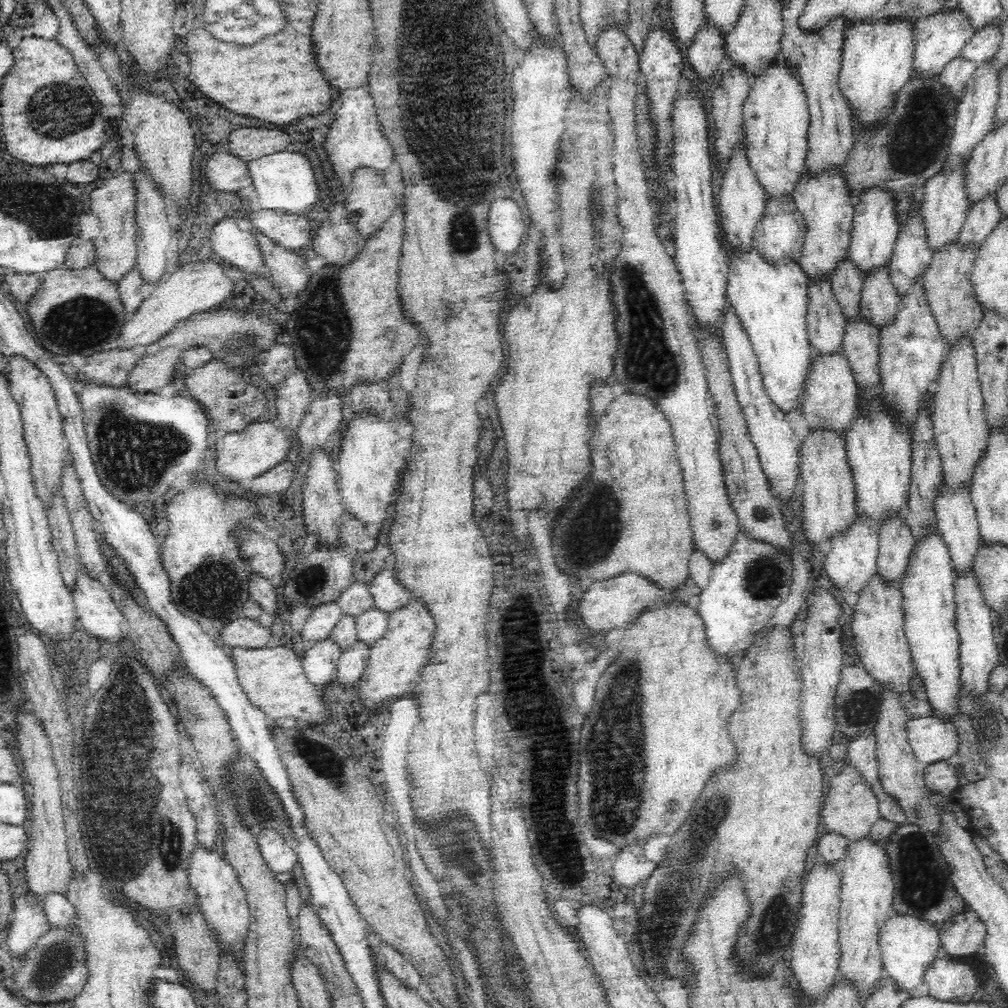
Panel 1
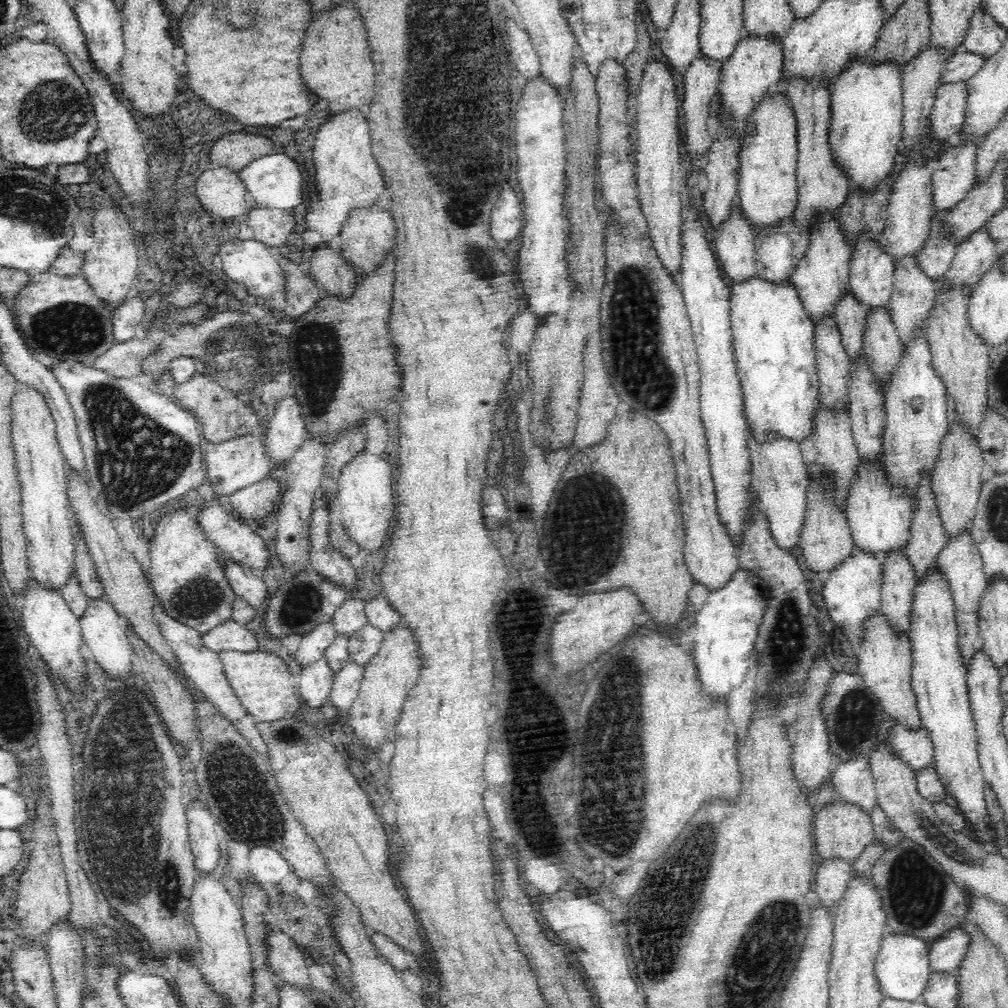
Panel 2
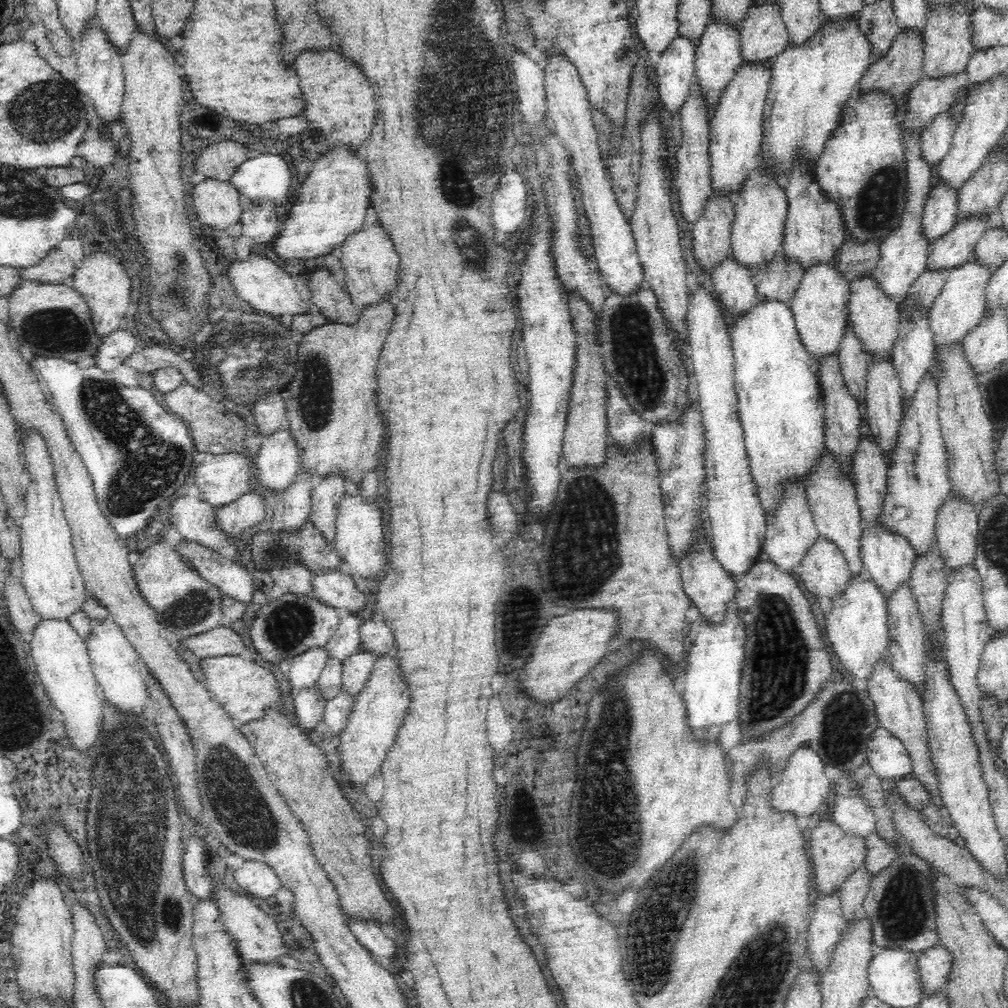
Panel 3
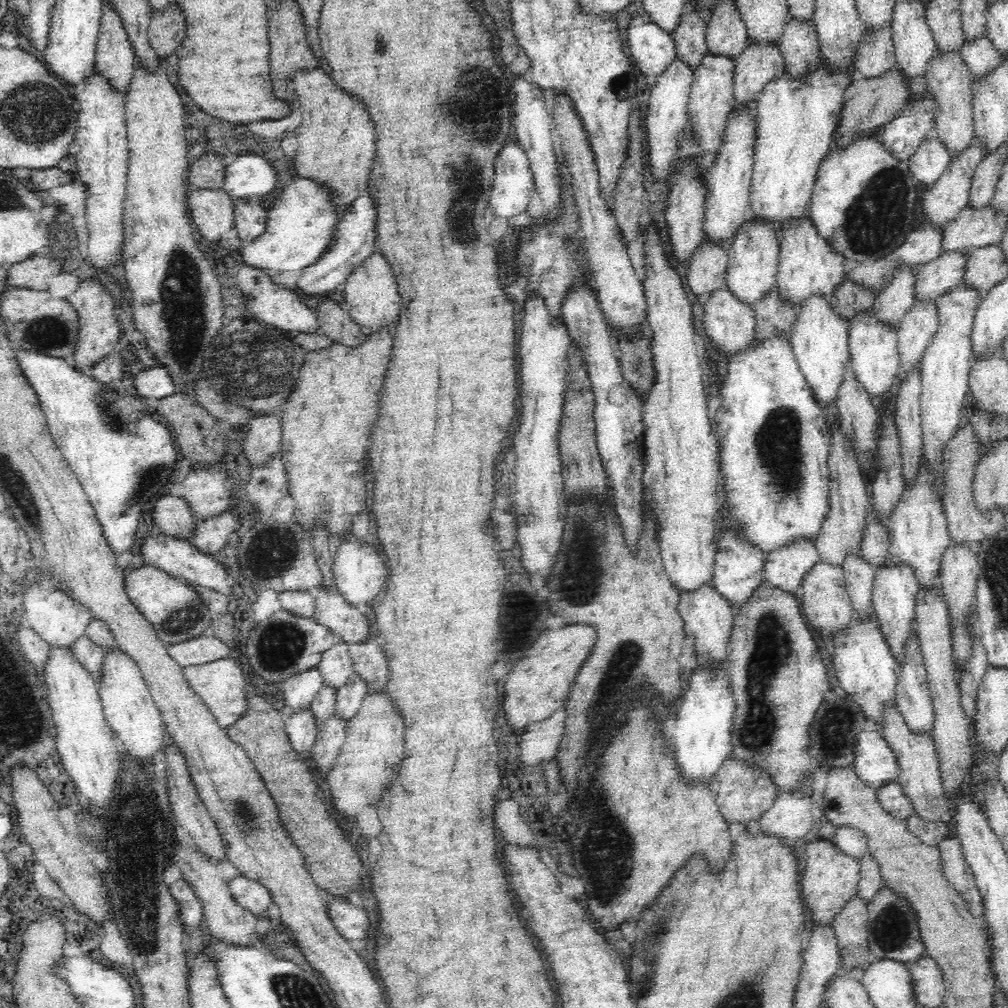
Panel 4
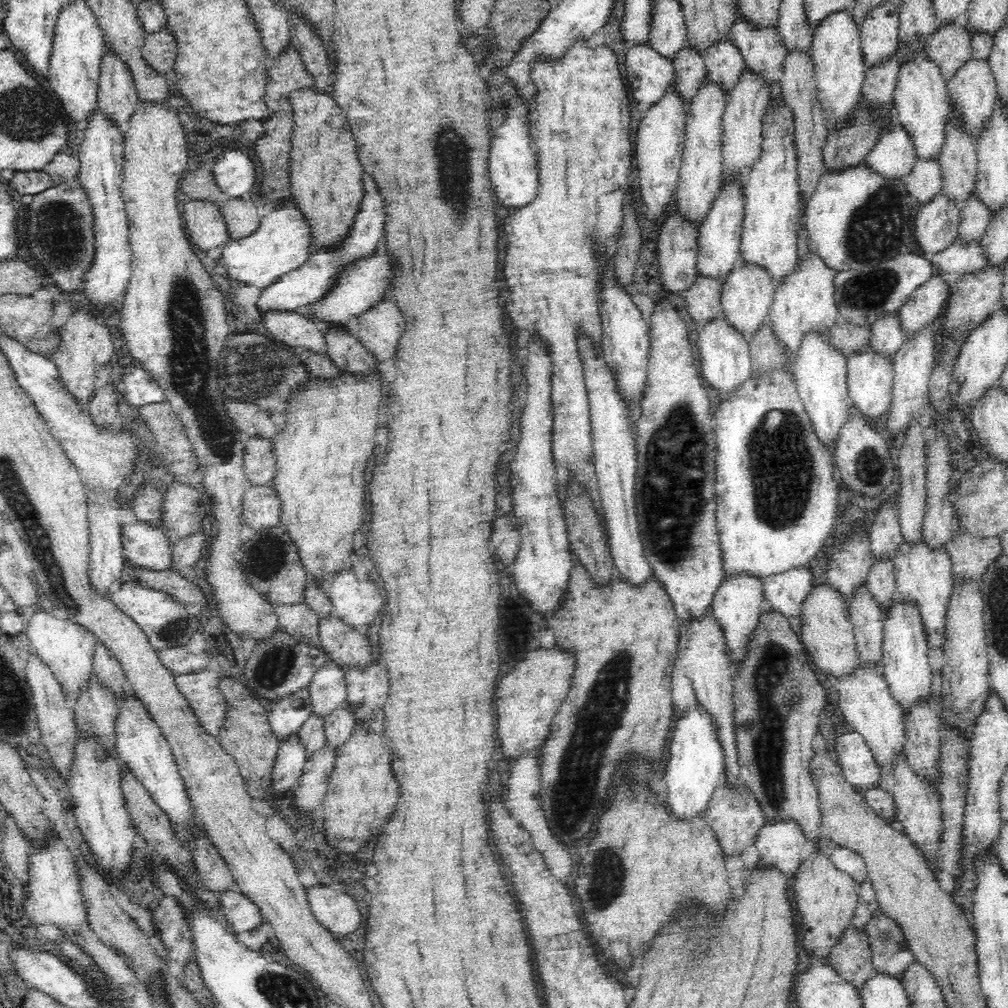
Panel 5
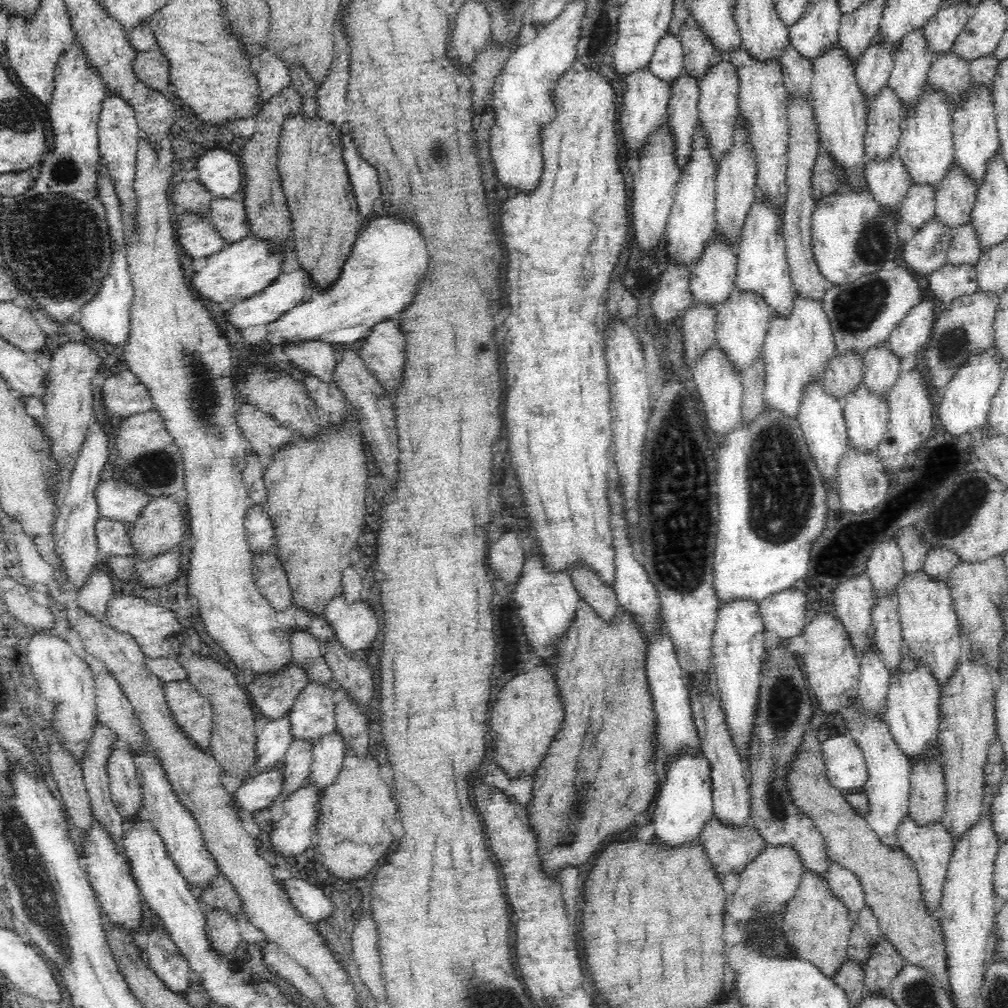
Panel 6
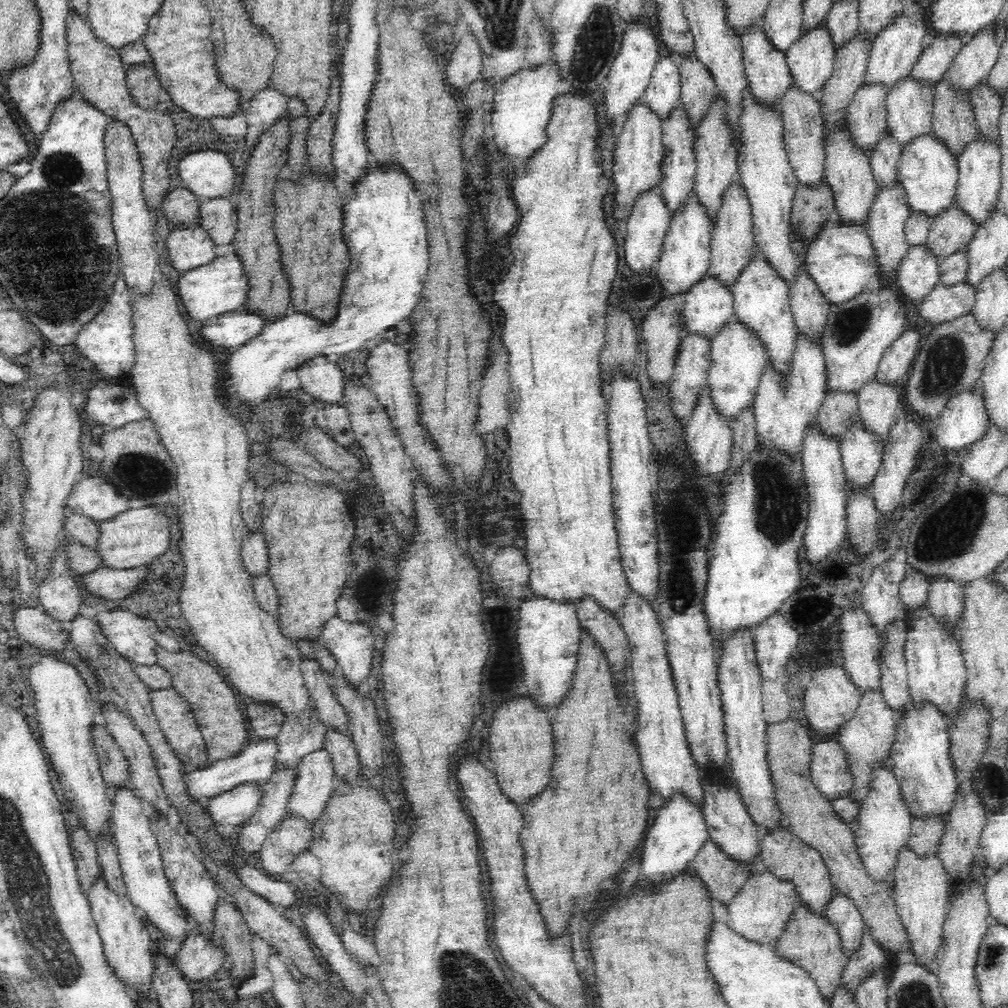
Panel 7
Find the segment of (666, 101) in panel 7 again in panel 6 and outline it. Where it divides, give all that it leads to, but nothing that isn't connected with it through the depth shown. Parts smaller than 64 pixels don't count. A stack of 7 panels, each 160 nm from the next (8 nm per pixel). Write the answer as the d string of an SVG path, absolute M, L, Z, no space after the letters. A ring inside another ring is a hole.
M666 30L657 40L649 68L660 78L666 79L666 83L671 86L674 79L683 72L684 60L684 47L680 35Z

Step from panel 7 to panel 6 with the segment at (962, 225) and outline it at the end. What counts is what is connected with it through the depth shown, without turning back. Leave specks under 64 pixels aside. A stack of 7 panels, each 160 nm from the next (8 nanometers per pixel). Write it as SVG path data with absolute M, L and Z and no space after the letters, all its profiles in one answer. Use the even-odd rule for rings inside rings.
M954 160L937 184L935 215L958 228L971 218L978 185L974 177Z

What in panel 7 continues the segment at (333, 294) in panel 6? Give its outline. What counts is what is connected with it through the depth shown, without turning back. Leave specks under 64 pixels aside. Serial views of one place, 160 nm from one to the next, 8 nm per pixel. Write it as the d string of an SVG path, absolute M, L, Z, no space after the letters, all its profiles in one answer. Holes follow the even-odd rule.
M372 162L368 176L356 184L345 204L343 233L348 242L350 264L341 288L336 314L329 321L320 321L312 313L295 310L293 314L285 313L272 320L258 336L231 351L226 366L224 393L235 398L236 402L241 401L244 406L258 406L274 393L285 371L296 370L301 362L316 355L334 358L352 355L377 341L382 333L394 328L404 318L408 320L414 306L420 302L429 268L429 244L423 213L421 198L404 171L399 168L383 170Z

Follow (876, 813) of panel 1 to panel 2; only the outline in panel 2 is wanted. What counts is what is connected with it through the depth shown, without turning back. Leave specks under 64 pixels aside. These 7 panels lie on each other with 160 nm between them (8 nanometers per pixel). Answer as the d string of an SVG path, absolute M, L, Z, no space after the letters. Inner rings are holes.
M836 800L826 804L814 820L813 836L816 850L823 859L838 855L851 862L851 871L869 872L871 866L887 849L882 839L874 839L871 813L858 803Z

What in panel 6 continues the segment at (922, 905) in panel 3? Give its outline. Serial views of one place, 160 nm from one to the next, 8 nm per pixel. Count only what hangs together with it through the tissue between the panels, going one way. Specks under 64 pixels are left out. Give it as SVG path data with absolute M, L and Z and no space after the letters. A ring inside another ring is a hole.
M882 934L879 939L864 962L864 984L868 987L868 992L889 990L892 981L907 964L888 937Z

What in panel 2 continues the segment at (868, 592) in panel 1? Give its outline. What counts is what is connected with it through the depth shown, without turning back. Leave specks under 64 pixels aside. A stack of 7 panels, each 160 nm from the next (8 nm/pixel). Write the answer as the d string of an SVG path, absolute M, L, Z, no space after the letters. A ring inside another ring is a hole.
M878 609L870 612L861 625L863 633L859 642L857 674L881 700L883 712L894 719L894 724L917 729L921 724L921 717L917 709L917 696L911 684L912 655L909 636L904 631L896 631L888 616Z

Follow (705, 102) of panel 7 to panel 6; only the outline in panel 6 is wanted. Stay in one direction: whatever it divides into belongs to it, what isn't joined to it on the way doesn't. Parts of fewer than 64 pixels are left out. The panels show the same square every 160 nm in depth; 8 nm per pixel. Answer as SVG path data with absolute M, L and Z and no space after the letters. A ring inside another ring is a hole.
M696 20L692 24L684 21L679 35L684 47L684 70L698 77L698 80L712 64L729 57L729 52L721 52L708 37L708 31Z

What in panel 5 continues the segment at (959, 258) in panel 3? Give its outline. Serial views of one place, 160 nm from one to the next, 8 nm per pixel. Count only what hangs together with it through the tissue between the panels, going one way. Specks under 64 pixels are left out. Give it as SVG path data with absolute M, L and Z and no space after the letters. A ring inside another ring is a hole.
M938 271L938 274L928 277L926 282L910 293L906 302L899 308L905 335L928 323L932 324L938 318L940 310L946 307L950 298L953 279Z

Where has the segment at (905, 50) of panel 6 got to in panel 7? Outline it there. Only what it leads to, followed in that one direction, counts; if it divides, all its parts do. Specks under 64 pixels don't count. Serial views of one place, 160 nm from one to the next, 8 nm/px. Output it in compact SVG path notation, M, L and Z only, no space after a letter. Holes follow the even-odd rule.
M912 73L900 77L888 89L887 130L900 146L920 133L932 132L933 86L916 79Z

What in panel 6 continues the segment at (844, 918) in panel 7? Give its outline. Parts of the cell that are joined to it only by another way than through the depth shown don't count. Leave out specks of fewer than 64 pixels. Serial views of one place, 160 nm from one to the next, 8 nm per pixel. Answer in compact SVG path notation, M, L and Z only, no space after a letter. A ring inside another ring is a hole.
M836 861L828 863L825 874L832 891L842 898L855 918L865 904L865 893L860 878L850 868Z

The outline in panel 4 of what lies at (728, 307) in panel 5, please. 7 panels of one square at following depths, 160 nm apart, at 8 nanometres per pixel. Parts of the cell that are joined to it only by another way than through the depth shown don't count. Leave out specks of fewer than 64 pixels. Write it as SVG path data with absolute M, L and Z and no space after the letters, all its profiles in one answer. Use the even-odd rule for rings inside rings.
M752 216L740 223L728 244L728 264L726 282L742 299L754 304L775 284L779 267L780 233L772 220Z

